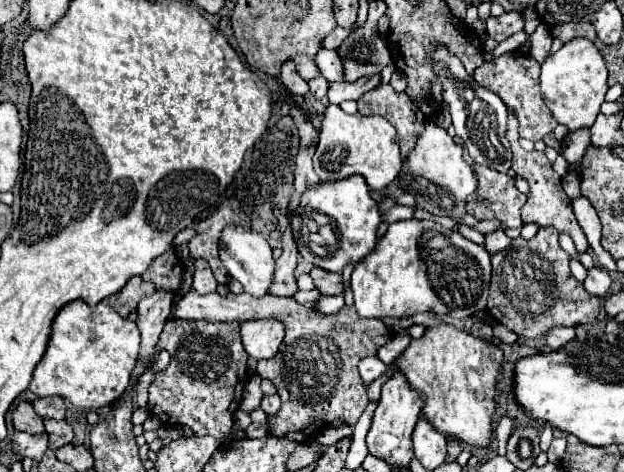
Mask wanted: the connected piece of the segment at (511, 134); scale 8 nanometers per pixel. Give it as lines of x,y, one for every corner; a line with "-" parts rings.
510,113
510,121
508,121
508,139
510,139
510,145
512,145
512,169
516,171
516,175
522,175
528,181
528,187
530,187
526,205
522,207
522,221
524,223
538,223
542,227
552,225
558,231
564,231
564,233
568,233
572,237
574,247
576,247
578,253
588,251
588,241
586,241
584,231
580,229
580,225
578,225
578,221
574,217
570,199
566,197
566,193
560,187
560,177
554,173
552,163
546,159
544,151
535,150
528,153
518,145
518,121
514,121
512,113

